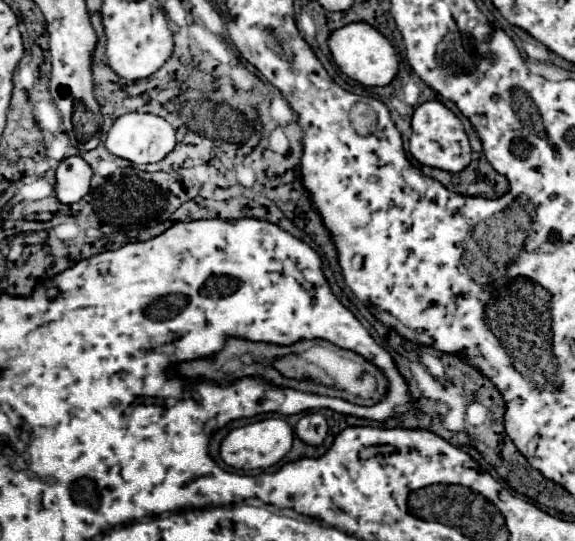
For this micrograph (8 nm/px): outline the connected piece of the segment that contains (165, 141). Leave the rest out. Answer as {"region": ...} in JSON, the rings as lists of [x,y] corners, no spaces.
{"region":[[[129,112],[123,114],[121,118],[115,120],[111,130],[107,132],[105,138],[105,148],[119,156],[125,158],[133,164],[151,164],[163,160],[173,148],[175,148],[175,130],[165,118],[159,118],[155,114],[139,114],[139,112]]]}

